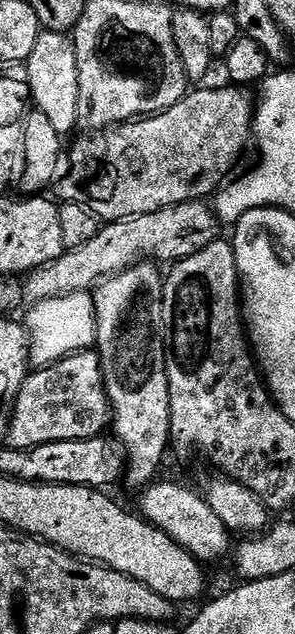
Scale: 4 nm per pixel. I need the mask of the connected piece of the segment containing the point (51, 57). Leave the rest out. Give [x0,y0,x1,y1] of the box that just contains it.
[23,30,79,136]

